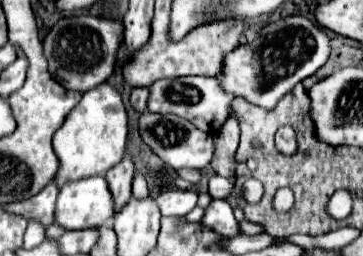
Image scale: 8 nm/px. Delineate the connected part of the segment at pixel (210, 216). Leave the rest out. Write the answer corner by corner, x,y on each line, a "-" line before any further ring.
214,199
208,207
206,207
206,213
202,217
202,223
210,229
214,229
216,233
222,233
226,237
236,237
240,235
240,225
238,221
234,219
234,213
232,213
232,207
226,205
224,199

